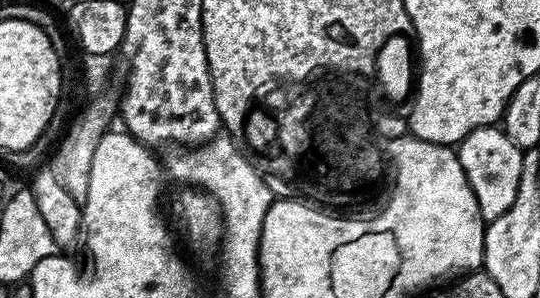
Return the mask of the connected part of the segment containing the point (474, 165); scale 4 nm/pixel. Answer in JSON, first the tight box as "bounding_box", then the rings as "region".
{"bounding_box":[455,125,523,222],"region":[[[484,125],[471,131],[455,149],[459,163],[475,191],[479,211],[486,222],[499,219],[511,203],[515,203],[515,191],[519,191],[519,175],[523,171],[522,150],[505,134],[504,128]]]}

